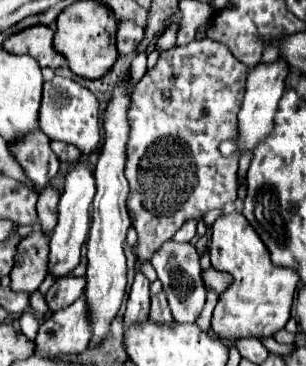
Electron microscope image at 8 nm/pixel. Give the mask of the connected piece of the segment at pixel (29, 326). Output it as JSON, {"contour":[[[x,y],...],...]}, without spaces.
{"contour":[[[24,312],[24,314],[20,316],[20,326],[22,326],[22,334],[26,334],[28,340],[34,340],[40,324],[38,324],[38,320],[34,318],[32,312]]]}

